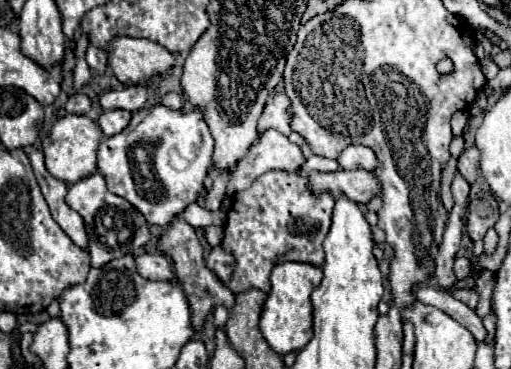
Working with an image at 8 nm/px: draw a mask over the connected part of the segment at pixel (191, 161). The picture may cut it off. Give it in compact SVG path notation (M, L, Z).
M161 104L143 108L133 114L131 124L137 124L129 130L129 126L111 136L103 138L99 146L99 170L105 176L109 192L129 200L147 220L147 224L155 226L167 226L169 220L185 210L187 204L195 202L199 192L203 190L203 180L211 168L211 152L213 152L213 138L209 134L209 128L203 120L203 114L199 110L193 110L189 114L183 114L181 110L169 110Z

